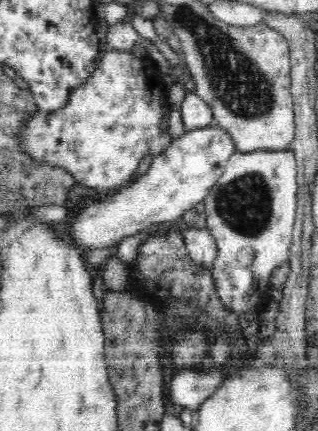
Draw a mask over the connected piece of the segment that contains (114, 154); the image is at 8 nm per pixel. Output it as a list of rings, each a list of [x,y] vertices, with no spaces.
[[[112,49],[107,50],[107,52],[103,55],[103,58],[99,61],[99,66],[95,68],[93,75],[86,80],[86,83],[83,83],[81,87],[74,88],[74,91],[70,92],[69,100],[66,102],[67,108],[58,108],[57,111],[51,112],[50,115],[47,111],[38,109],[38,111],[35,112],[29,120],[27,120],[26,127],[22,128],[23,152],[29,153],[31,157],[34,157],[34,160],[46,161],[46,164],[58,165],[59,168],[65,168],[67,172],[72,174],[75,183],[97,189],[100,194],[103,194],[104,192],[110,195],[110,193],[116,192],[124,185],[129,185],[129,182],[131,182],[131,180],[133,180],[133,176],[135,176],[135,172],[137,172],[137,168],[139,168],[139,164],[141,164],[141,160],[143,160],[145,156],[151,156],[151,158],[159,156],[159,154],[163,152],[163,150],[167,148],[172,141],[169,133],[165,130],[161,130],[161,124],[165,122],[163,94],[167,93],[165,93],[161,87],[153,86],[153,84],[151,84],[151,82],[153,82],[153,80],[151,80],[151,76],[147,76],[147,72],[137,70],[137,68],[133,66],[133,60],[135,60],[135,58],[133,58],[131,50],[124,52],[114,51]]]

